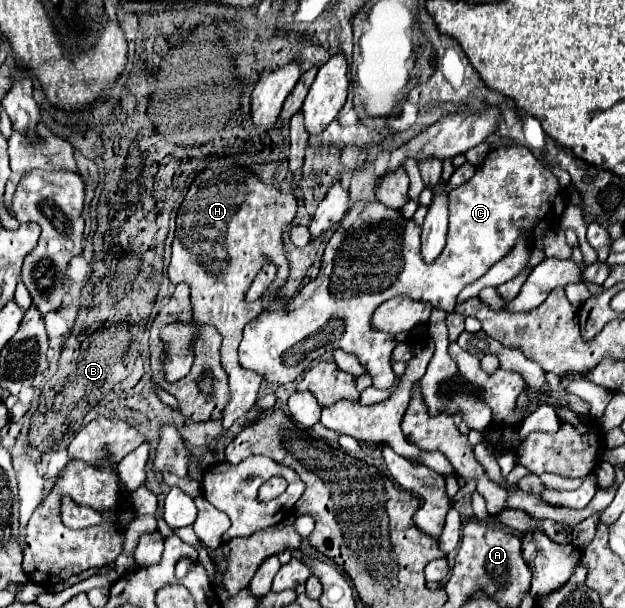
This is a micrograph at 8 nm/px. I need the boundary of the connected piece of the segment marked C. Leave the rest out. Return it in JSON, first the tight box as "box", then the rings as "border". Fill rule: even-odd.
{"box":[238,146,566,388],"border":[[[520,146],[492,150],[472,180],[450,192],[448,204],[448,242],[440,260],[428,266],[420,256],[420,226],[412,220],[404,220],[400,212],[384,208],[380,202],[358,202],[330,238],[318,278],[304,286],[292,304],[282,304],[280,298],[274,298],[272,304],[244,328],[244,338],[238,348],[240,366],[260,374],[270,386],[288,384],[294,382],[312,360],[340,348],[362,360],[376,388],[390,388],[396,382],[391,355],[398,338],[372,330],[372,312],[394,296],[408,296],[440,306],[442,310],[454,310],[456,296],[462,288],[484,276],[496,262],[510,254],[518,236],[526,234],[530,248],[526,270],[496,288],[504,302],[510,302],[520,292],[532,268],[546,258],[546,230],[552,230],[560,222],[560,216],[556,216],[558,204],[562,204],[562,212],[566,206],[564,190],[552,170],[546,170],[528,148]]]}

